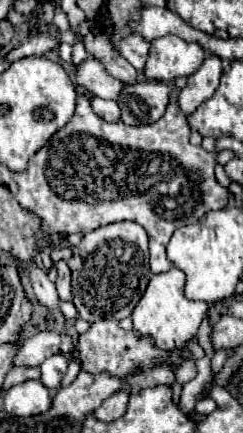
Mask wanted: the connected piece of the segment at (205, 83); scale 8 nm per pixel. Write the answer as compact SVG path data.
M209 55L203 65L191 77L187 77L187 85L181 89L177 99L185 115L191 115L203 101L207 101L215 93L215 89L219 87L221 71L223 67L219 57Z

